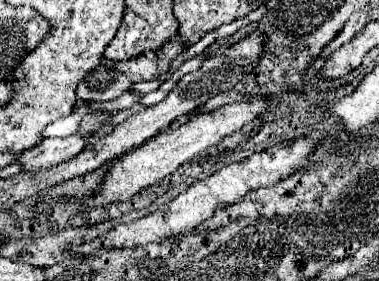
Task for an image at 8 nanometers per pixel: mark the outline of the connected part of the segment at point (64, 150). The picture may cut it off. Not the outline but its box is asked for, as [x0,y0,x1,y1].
[17,132,85,172]

